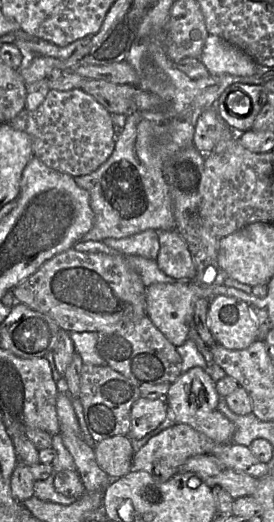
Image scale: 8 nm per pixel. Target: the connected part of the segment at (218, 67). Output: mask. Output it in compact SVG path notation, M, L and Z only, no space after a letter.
M214 34L208 35L199 59L211 75L251 76L258 65L247 53Z

